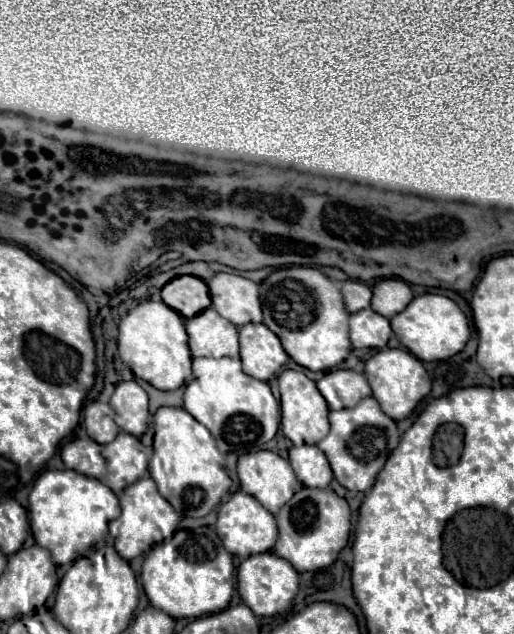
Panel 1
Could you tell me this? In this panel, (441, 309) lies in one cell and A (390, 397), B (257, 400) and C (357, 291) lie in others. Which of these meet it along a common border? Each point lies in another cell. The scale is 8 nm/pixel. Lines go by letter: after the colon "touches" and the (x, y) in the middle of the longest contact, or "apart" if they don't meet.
A: touches (413, 354)
B: apart
C: apart

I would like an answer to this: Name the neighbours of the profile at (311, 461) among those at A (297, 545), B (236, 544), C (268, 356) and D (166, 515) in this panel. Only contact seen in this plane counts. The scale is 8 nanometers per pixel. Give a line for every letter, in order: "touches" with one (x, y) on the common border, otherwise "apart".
A: touches (315, 487)
B: apart
C: apart
D: apart

